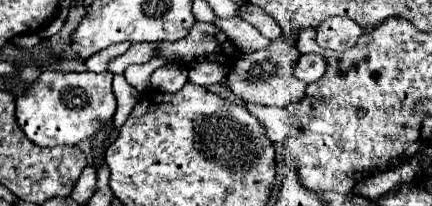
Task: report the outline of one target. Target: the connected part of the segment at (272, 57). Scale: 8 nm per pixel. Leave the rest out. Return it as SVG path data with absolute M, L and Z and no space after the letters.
M280 35L266 49L260 49L260 51L240 57L232 65L232 69L226 77L226 83L228 83L230 91L244 103L286 107L290 103L300 101L304 97L304 89L306 89L306 83L296 79L296 75L294 75L294 65L298 61L298 57L300 57L300 53L296 49L296 37Z

